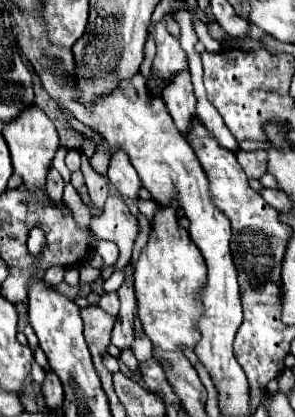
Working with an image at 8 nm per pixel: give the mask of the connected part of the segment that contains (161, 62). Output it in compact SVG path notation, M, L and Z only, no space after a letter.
M163 18L157 24L149 26L149 34L153 36L155 46L157 46L157 54L153 58L151 70L163 82L169 82L173 78L173 74L177 74L177 72L181 72L189 66L187 54L181 48L179 40L169 34L167 24L165 24Z

